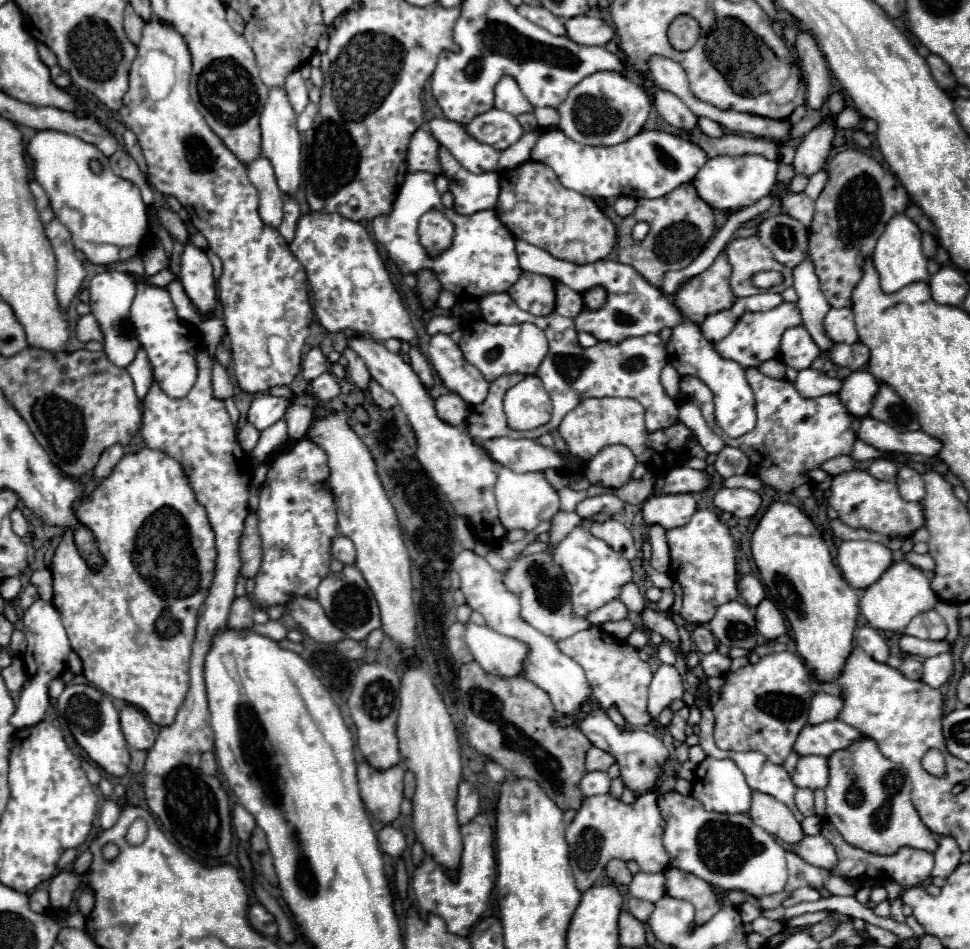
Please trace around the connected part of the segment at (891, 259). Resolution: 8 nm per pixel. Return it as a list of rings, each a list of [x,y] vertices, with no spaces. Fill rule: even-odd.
[[[897,214],[889,220],[883,236],[877,240],[877,248],[873,254],[873,264],[881,276],[881,290],[891,294],[897,292],[913,282],[927,282],[929,272],[927,272],[927,258],[923,256],[921,250],[921,230],[919,226],[907,218],[905,214]]]

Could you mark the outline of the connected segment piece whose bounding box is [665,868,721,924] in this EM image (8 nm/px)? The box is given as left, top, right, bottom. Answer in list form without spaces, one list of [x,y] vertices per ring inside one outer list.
[[[677,868],[665,870],[665,878],[667,878],[667,894],[673,898],[689,900],[695,906],[699,924],[705,924],[719,910],[721,898],[719,894],[715,894],[715,888],[705,880],[685,874]]]

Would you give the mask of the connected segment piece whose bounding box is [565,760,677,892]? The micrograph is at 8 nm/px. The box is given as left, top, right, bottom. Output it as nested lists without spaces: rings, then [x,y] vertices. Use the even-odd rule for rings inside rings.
[[[669,760],[663,768],[663,774],[659,778],[659,788],[651,790],[635,800],[635,804],[627,806],[621,800],[611,798],[609,794],[603,796],[591,796],[585,798],[581,808],[577,810],[573,822],[567,826],[565,838],[569,844],[569,860],[573,868],[573,876],[577,882],[577,888],[585,892],[595,884],[599,874],[603,872],[605,864],[611,858],[621,860],[635,860],[643,872],[663,872],[669,864],[669,856],[663,848],[663,828],[665,822],[661,818],[657,796],[659,792],[667,792],[675,788],[675,762]]]

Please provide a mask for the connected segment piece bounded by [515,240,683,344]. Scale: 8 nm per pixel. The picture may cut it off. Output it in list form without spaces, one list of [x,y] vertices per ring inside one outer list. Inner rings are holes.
[[[517,240],[515,250],[517,250],[517,256],[519,256],[519,266],[525,272],[545,274],[549,278],[555,278],[555,280],[573,288],[579,294],[587,292],[593,286],[603,286],[607,290],[607,302],[601,310],[597,310],[597,312],[583,310],[575,318],[577,332],[589,332],[601,342],[619,344],[619,342],[623,342],[625,338],[631,338],[631,336],[659,334],[663,328],[673,330],[675,326],[679,326],[683,322],[681,312],[661,294],[661,290],[655,288],[653,284],[649,284],[647,280],[643,280],[643,276],[639,276],[639,272],[635,272],[635,268],[631,268],[629,264],[599,260],[599,262],[593,262],[593,264],[577,266],[577,264],[571,264],[571,262],[553,258],[549,252],[541,250],[533,244],[527,244],[525,240]]]

